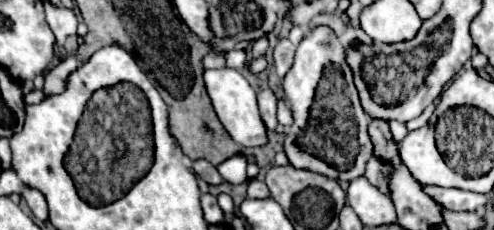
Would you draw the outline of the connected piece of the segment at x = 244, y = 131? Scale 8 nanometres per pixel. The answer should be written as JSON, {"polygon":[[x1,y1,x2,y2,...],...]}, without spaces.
{"polygon":[[206,69,204,71,204,85,210,95,212,107,224,125,224,129,230,133,230,137,242,145,242,147,256,147,266,143,266,127,260,119,258,105,256,105,256,91,250,87,250,83,244,79,244,75,236,69]]}

